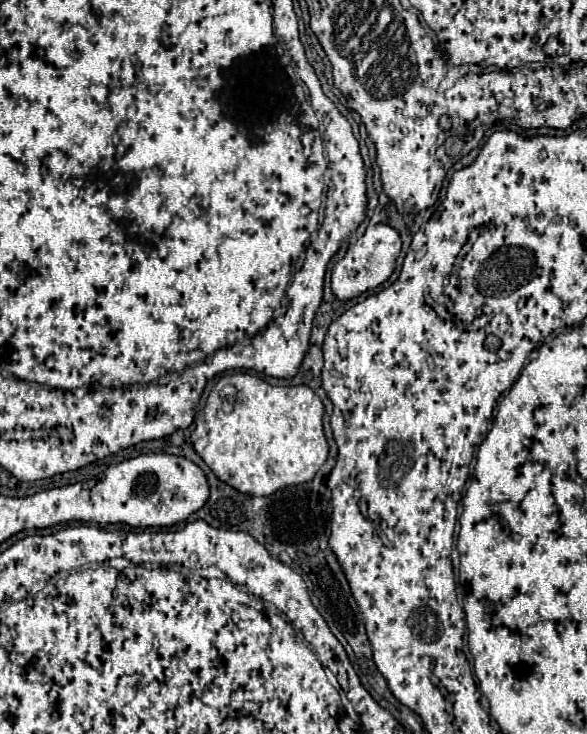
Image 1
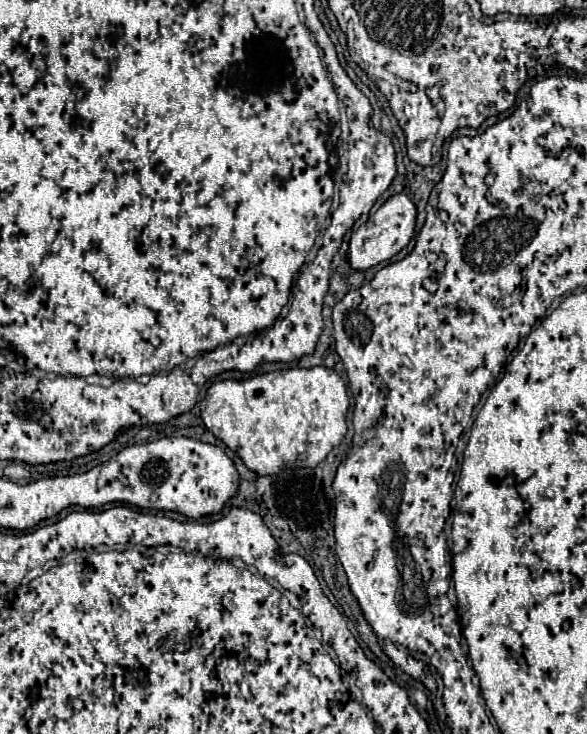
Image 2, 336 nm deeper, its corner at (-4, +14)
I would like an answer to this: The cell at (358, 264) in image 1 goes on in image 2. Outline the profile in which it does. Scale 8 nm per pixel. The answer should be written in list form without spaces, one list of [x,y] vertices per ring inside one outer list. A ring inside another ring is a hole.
[[[404,193],[392,195],[376,213],[368,217],[368,221],[362,227],[358,227],[352,233],[350,253],[348,253],[352,269],[364,271],[382,261],[392,259],[398,251],[402,251],[408,245],[408,241],[414,235],[414,227],[416,227],[416,205],[412,203],[412,199]]]

